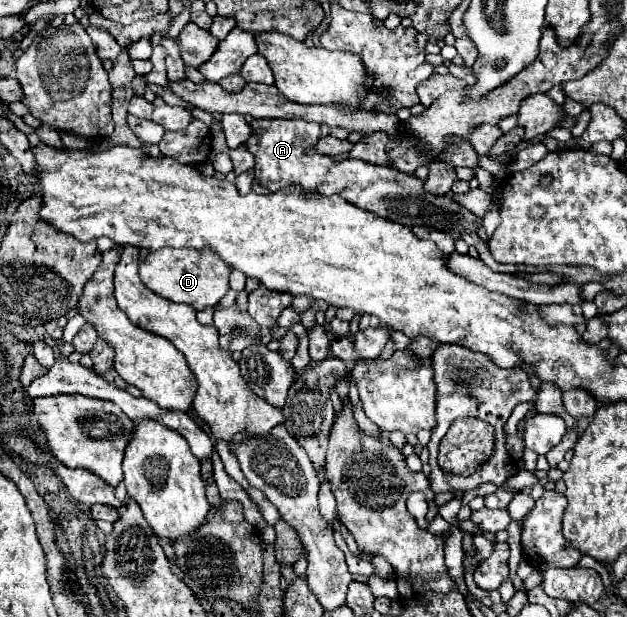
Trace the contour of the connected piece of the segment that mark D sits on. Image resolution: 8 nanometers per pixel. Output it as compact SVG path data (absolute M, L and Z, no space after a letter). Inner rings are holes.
M158 249L158 253L148 253L140 261L140 277L154 293L174 303L188 303L196 311L220 303L230 291L228 275L228 265L222 265L214 253L194 253L194 249Z

